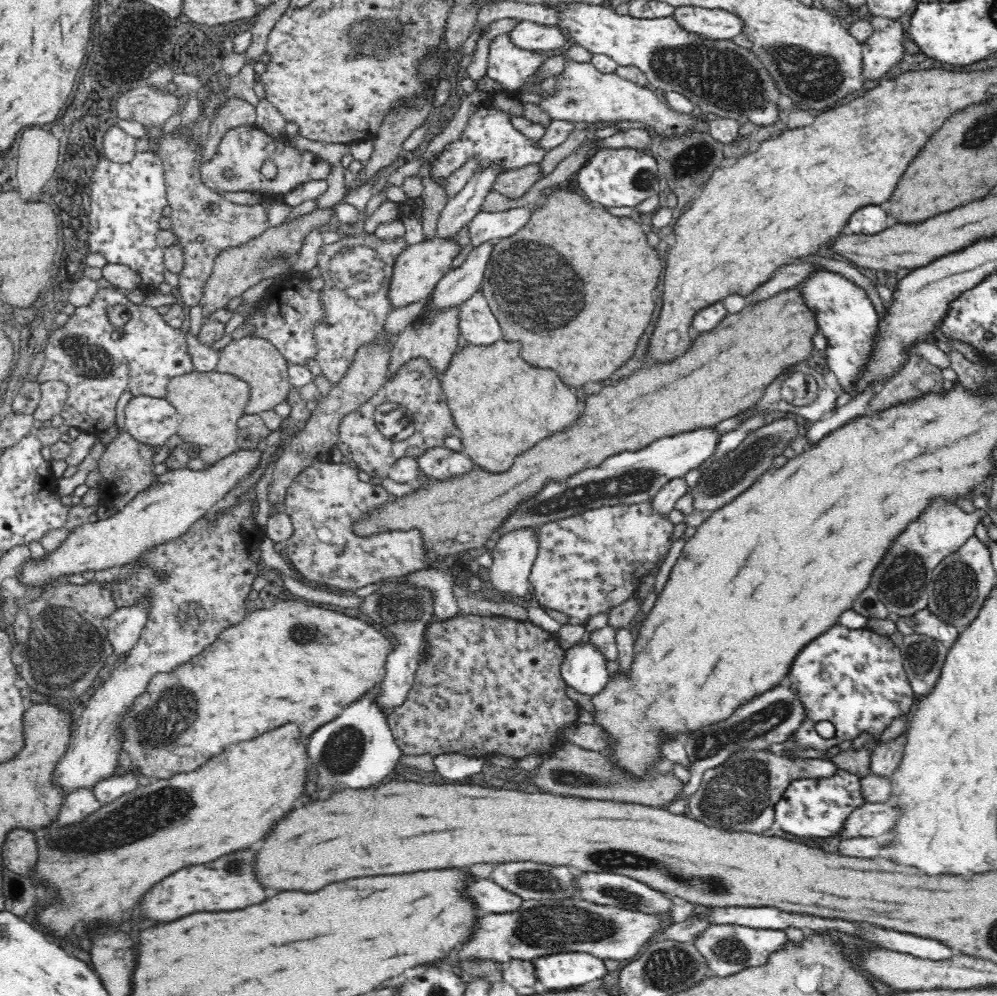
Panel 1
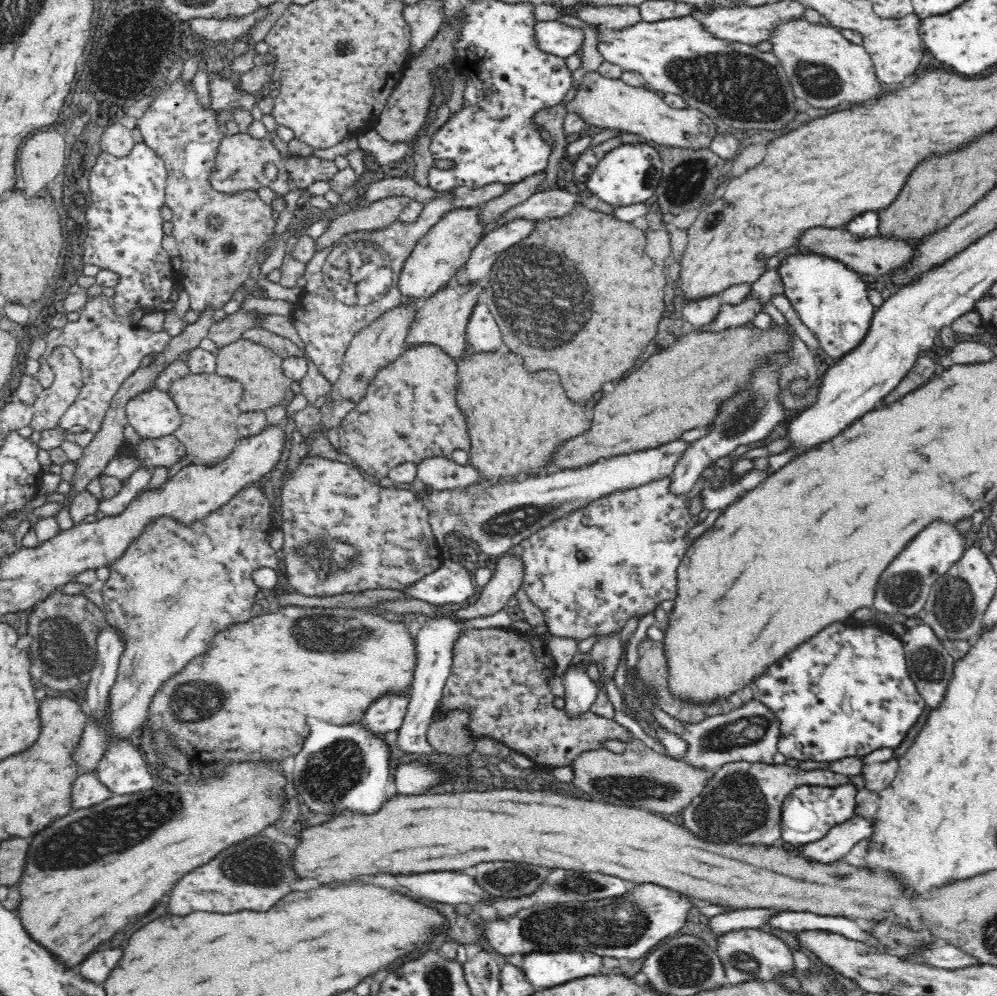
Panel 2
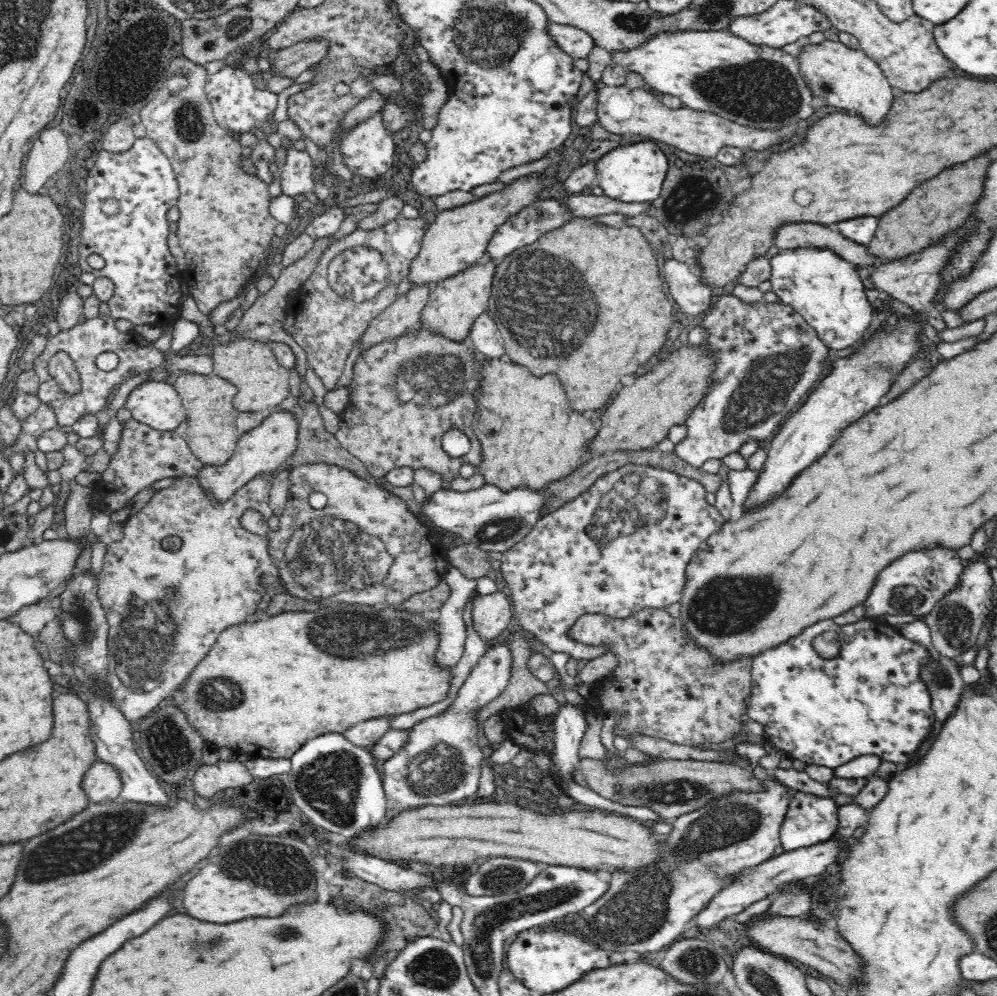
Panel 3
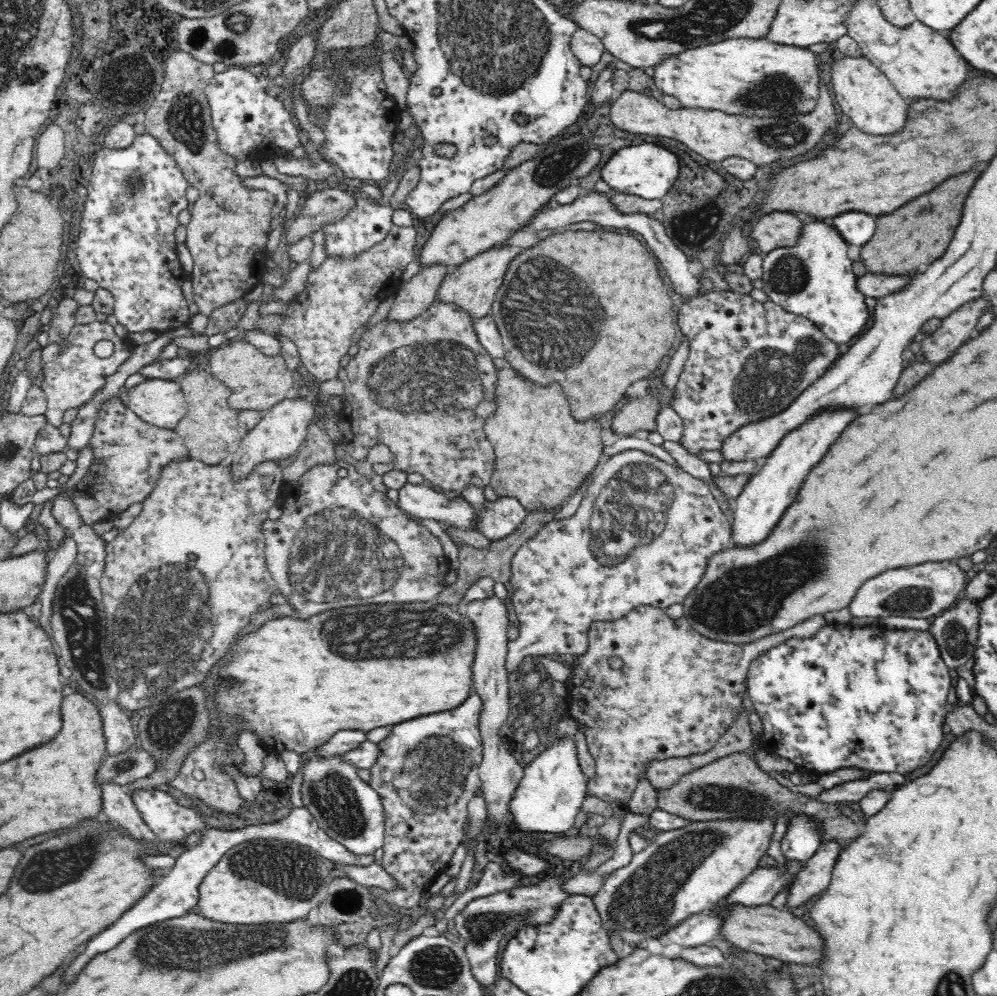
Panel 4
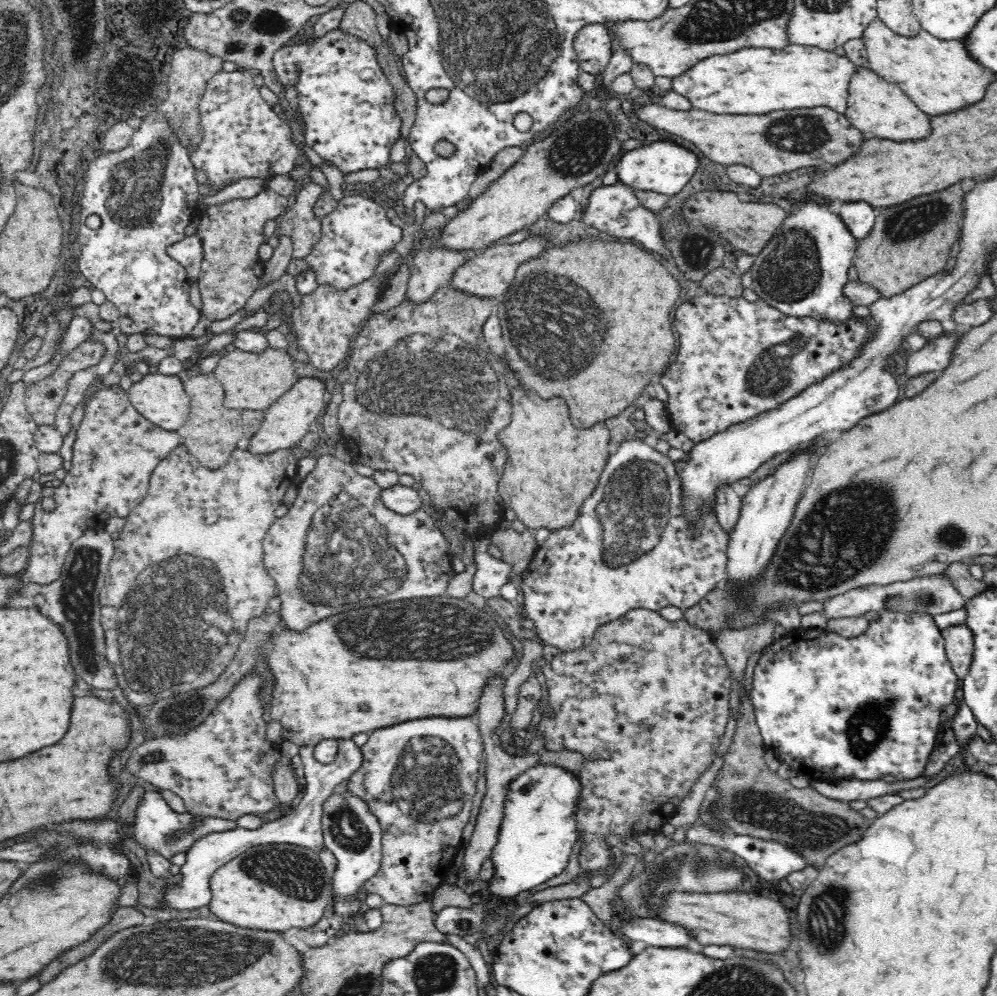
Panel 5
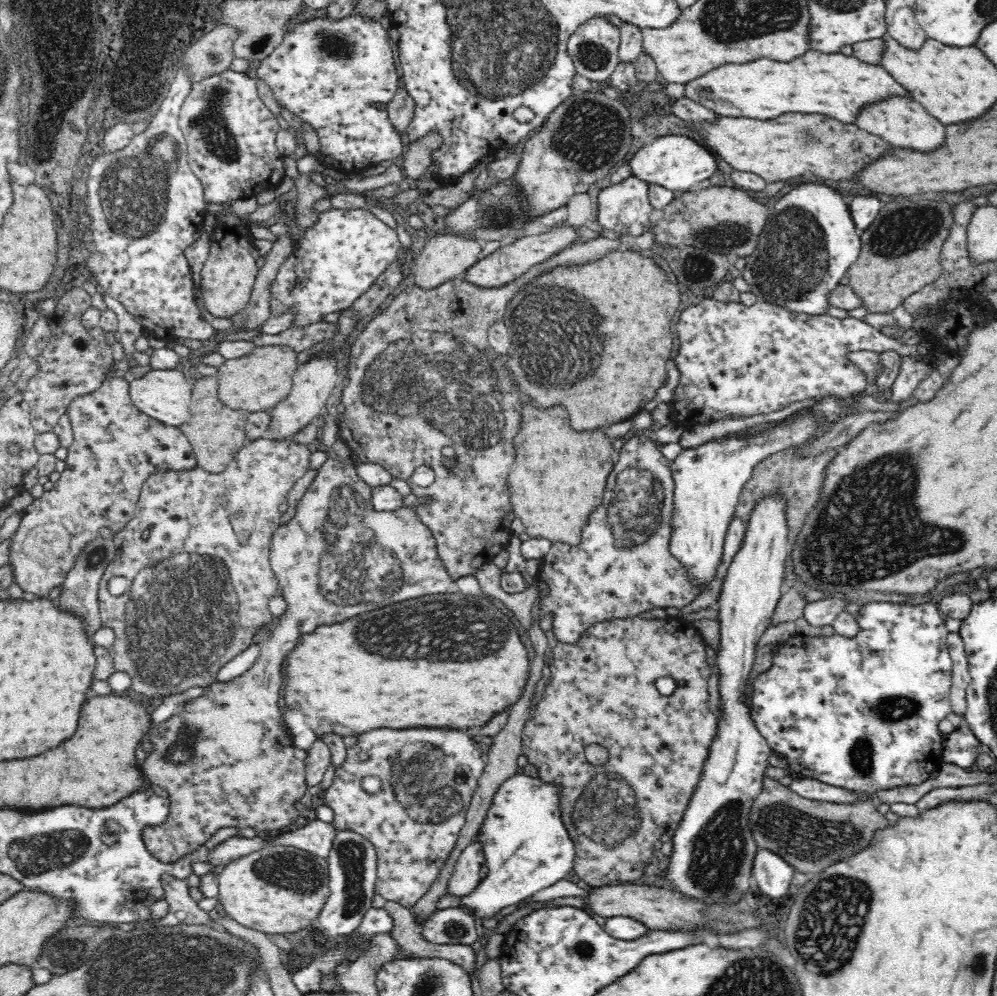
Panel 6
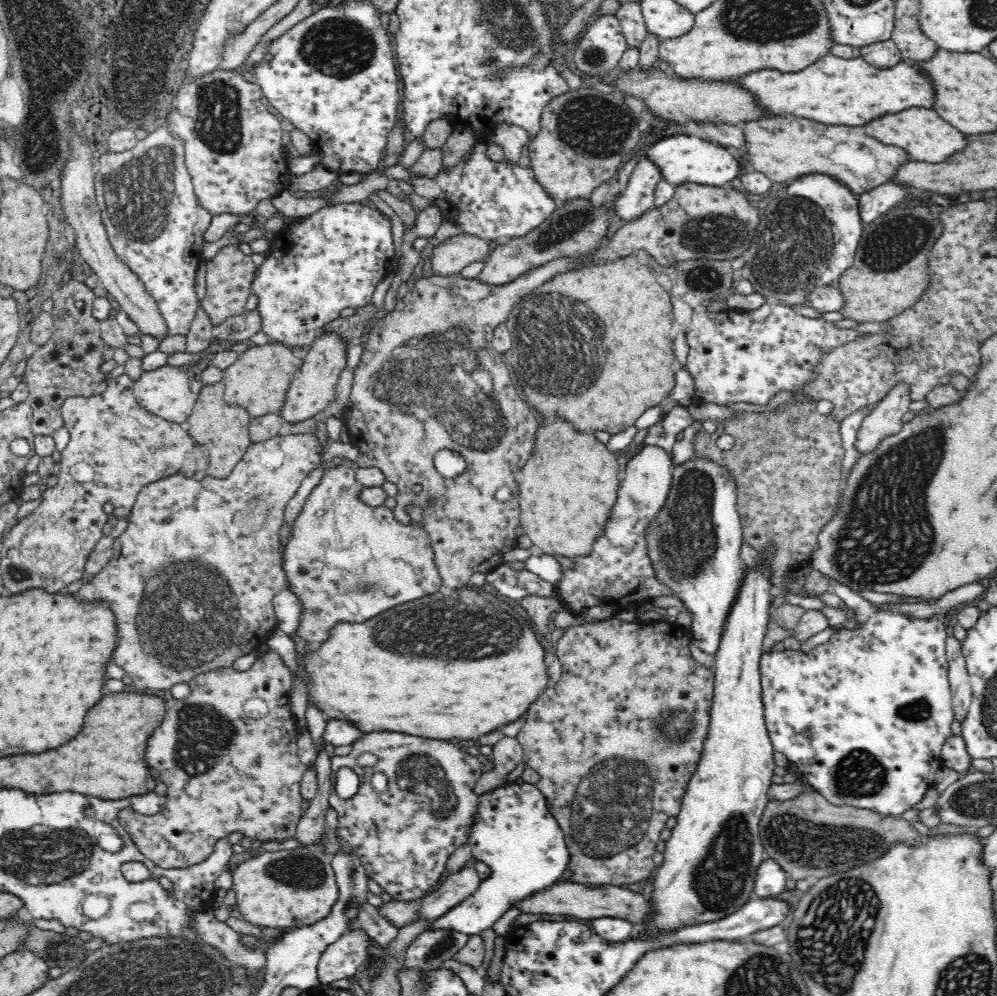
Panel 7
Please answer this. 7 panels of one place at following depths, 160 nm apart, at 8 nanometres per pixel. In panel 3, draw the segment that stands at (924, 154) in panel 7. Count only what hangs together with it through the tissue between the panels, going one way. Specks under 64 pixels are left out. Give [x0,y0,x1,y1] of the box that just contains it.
[795,40,892,120]

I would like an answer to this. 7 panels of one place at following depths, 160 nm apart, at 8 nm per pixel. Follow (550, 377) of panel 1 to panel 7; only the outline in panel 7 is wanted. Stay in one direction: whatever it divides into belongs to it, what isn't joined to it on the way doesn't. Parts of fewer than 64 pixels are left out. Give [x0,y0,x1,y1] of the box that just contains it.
[514,418,620,559]

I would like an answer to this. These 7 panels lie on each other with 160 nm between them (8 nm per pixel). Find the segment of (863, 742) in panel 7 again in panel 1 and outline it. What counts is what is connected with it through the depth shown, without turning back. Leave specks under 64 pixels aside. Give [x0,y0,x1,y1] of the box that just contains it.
[785,625,919,751]

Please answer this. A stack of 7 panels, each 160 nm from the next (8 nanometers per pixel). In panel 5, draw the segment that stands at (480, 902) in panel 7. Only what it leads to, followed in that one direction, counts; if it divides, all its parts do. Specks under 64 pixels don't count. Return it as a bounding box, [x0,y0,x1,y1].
[487,763,582,900]

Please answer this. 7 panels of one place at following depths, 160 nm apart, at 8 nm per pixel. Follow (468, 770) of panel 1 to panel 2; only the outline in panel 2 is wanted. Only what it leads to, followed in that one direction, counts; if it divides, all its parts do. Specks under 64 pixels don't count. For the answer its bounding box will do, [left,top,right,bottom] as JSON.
[396,609,512,755]

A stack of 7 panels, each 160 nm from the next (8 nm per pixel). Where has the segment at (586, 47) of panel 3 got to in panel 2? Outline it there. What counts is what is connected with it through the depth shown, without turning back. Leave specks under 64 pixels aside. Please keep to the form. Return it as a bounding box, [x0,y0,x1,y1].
[532,21,584,59]

